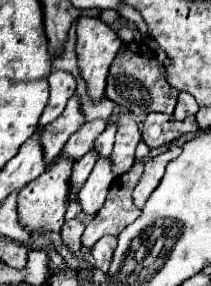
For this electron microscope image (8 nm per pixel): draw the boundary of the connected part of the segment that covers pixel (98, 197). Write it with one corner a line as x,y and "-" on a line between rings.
99,158
93,172
89,174
85,186
79,192
79,204
81,204
83,214
93,216
101,210
111,182
113,182
111,162
107,158

